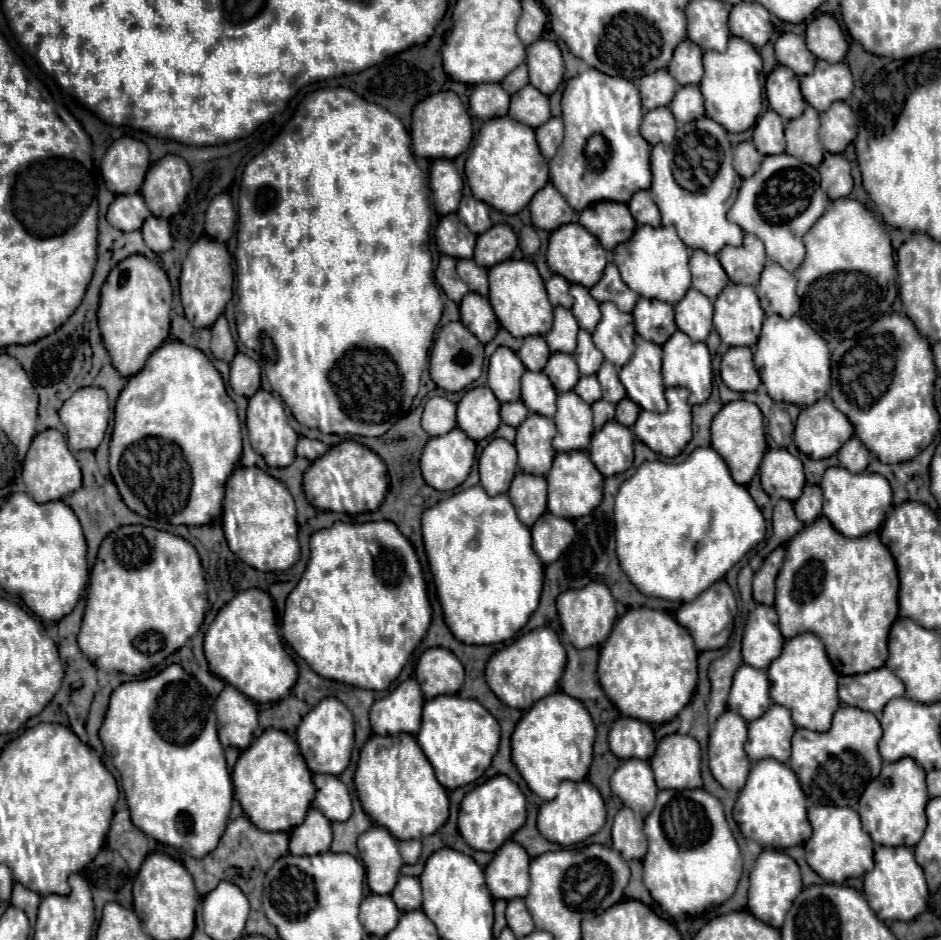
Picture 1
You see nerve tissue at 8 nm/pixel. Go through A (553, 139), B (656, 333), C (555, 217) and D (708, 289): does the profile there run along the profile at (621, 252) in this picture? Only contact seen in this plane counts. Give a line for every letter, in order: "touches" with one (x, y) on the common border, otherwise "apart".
A: apart
B: touches (657, 299)
C: apart
D: touches (689, 268)

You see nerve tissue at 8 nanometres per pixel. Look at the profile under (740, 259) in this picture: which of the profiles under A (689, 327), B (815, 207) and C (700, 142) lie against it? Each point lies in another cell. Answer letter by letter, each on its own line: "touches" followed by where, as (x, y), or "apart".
A: apart
B: touches (761, 242)
C: touches (732, 244)

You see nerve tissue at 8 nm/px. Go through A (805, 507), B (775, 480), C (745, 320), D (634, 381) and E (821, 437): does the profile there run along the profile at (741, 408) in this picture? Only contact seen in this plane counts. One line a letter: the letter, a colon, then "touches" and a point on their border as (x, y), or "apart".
A: apart
B: touches (761, 460)
C: apart
D: apart
E: apart

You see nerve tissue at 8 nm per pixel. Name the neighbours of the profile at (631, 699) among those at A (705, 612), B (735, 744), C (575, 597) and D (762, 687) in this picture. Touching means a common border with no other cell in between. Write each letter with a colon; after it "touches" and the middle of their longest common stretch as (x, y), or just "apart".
A: touches (687, 632)
B: apart
C: touches (611, 629)
D: apart

